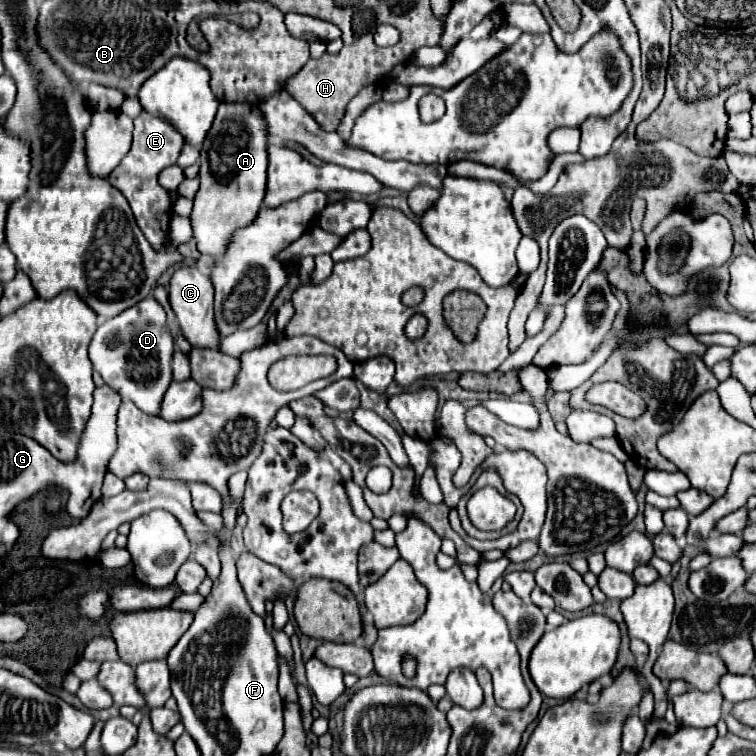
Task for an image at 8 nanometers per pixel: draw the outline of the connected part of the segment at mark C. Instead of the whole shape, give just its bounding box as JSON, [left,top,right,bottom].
[168,267,222,349]

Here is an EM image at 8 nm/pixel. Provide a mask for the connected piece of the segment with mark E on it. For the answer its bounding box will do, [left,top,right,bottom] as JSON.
[108,111,184,253]

